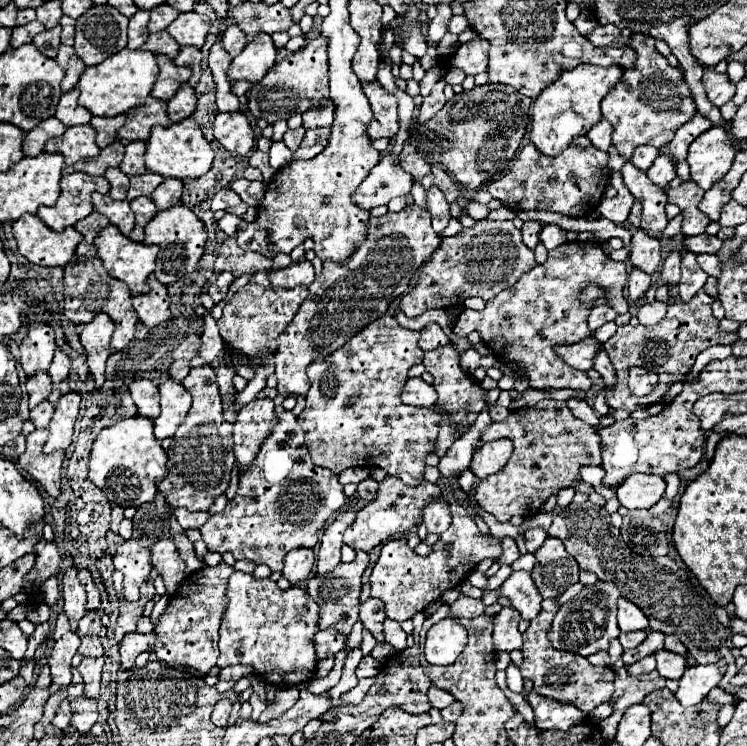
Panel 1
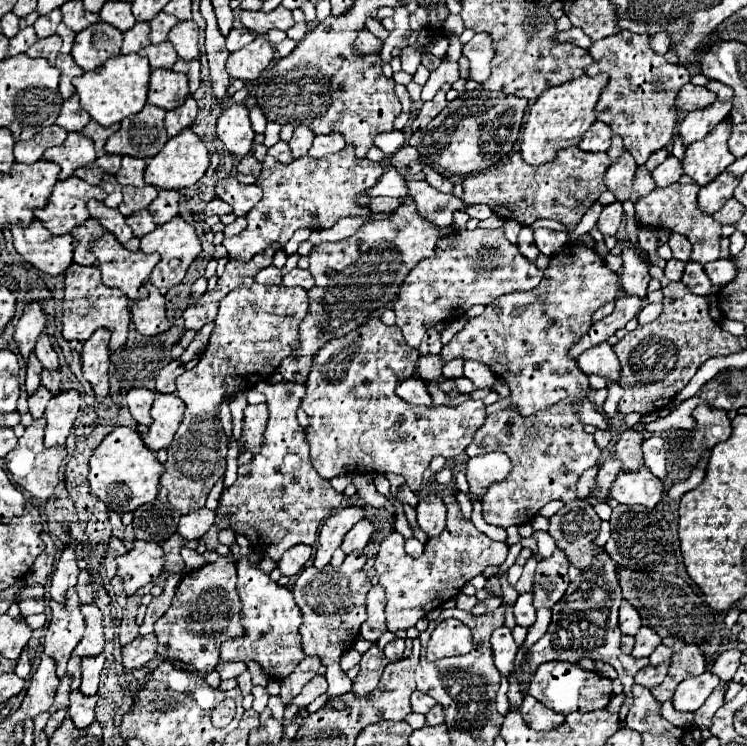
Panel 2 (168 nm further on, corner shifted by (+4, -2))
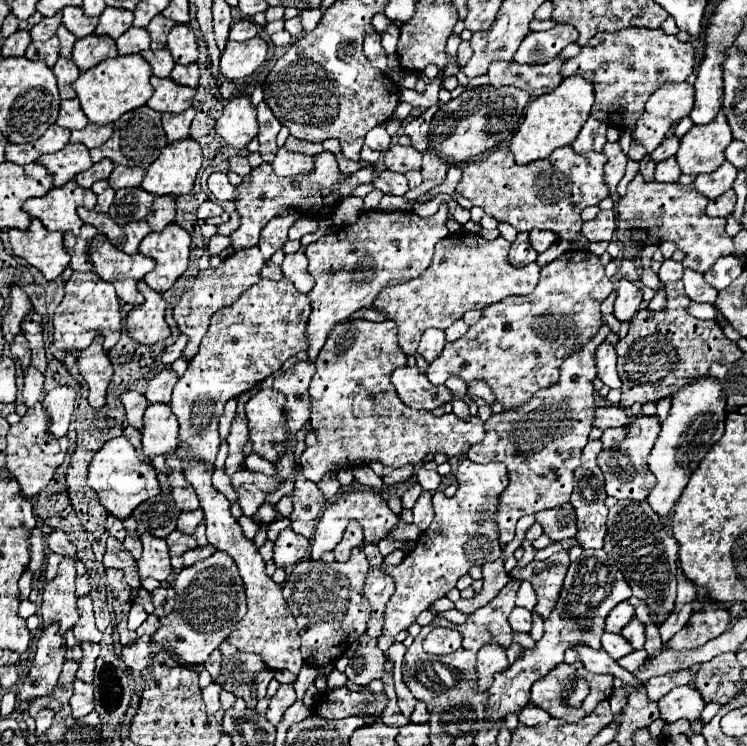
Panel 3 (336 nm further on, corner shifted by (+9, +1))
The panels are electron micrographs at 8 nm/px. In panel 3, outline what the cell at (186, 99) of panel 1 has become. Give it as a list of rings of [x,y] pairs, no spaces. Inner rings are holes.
[[[189,108],[181,114],[169,114],[165,112],[163,114],[163,128],[165,128],[165,134],[167,134],[167,142],[177,142],[177,140],[185,140],[189,138],[189,126],[191,126],[191,120],[195,118],[195,110]]]

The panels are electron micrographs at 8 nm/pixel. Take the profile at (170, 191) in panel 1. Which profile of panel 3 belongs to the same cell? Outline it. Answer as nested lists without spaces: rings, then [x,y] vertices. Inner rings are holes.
[[[155,198],[153,210],[147,216],[147,224],[153,232],[161,232],[175,222],[175,198]]]

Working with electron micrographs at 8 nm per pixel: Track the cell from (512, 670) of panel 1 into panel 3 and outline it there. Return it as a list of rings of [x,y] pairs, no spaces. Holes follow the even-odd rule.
[[[529,704],[525,706],[521,712],[519,712],[519,724],[523,726],[537,726],[541,722],[547,722],[549,720],[549,714],[545,714],[541,708]]]

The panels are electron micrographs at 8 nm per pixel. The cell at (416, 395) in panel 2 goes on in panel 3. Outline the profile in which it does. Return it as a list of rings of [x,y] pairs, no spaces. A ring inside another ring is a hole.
[[[403,366],[391,376],[399,398],[415,410],[435,410],[451,402],[451,390],[447,386],[433,386],[419,368]]]

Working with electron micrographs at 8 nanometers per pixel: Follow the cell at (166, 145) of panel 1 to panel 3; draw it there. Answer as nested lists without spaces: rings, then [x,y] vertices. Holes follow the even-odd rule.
[[[195,140],[173,142],[149,166],[141,188],[155,196],[185,196],[193,188],[201,162],[201,146]]]

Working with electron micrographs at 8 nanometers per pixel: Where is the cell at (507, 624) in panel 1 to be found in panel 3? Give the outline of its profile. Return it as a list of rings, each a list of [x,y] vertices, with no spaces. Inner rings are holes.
[[[487,644],[477,654],[477,688],[479,692],[485,692],[489,688],[489,682],[493,682],[493,674],[503,672],[509,666],[507,654],[503,646]]]

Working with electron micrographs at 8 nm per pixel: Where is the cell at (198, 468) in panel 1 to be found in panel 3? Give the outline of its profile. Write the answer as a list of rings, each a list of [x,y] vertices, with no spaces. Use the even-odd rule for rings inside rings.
[[[287,278],[275,280],[261,280],[259,284],[251,286],[241,298],[225,308],[219,310],[209,324],[209,330],[201,342],[197,356],[189,362],[187,372],[177,380],[171,400],[171,410],[179,420],[179,448],[173,456],[167,456],[167,464],[171,466],[169,484],[171,494],[181,510],[197,510],[197,494],[185,478],[181,478],[181,450],[185,454],[193,454],[197,458],[205,458],[207,462],[215,462],[219,450],[219,416],[223,414],[223,406],[227,400],[237,398],[241,392],[251,390],[267,376],[275,374],[283,362],[295,356],[301,350],[309,348],[307,342],[307,322],[311,314],[311,302],[305,294],[301,294],[293,282]]]

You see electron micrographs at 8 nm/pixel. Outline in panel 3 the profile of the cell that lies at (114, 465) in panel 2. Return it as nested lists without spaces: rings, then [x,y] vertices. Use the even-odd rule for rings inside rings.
[[[125,436],[105,442],[105,446],[93,456],[93,460],[89,464],[87,482],[97,492],[99,502],[119,520],[129,518],[141,502],[149,500],[151,496],[157,496],[161,490],[155,468],[137,458],[135,448],[131,446],[131,442]]]

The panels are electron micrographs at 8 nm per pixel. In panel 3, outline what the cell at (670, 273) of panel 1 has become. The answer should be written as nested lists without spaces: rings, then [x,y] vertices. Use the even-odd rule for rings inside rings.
[[[663,260],[661,270],[659,270],[659,278],[661,278],[661,282],[675,282],[675,280],[681,280],[683,270],[685,270],[685,268],[681,266],[681,262]]]

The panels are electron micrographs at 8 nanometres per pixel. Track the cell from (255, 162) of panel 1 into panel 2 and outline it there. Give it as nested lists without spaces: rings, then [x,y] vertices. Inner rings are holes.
[[[246,155],[246,157],[242,157],[240,159],[240,163],[238,163],[238,173],[244,173],[244,175],[254,175],[254,177],[258,177],[260,175],[260,171],[262,171],[262,167],[260,167],[262,163],[260,161],[256,161],[256,157],[254,155]]]

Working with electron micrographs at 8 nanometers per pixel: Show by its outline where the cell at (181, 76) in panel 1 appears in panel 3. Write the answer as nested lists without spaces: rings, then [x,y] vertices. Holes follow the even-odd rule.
[[[151,76],[153,96],[149,98],[147,106],[157,112],[171,112],[179,114],[193,106],[195,90],[187,86],[177,86],[171,78],[155,78]]]

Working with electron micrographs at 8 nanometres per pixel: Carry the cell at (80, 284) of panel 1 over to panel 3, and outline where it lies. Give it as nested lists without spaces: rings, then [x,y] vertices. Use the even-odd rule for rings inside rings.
[[[73,272],[65,284],[65,298],[57,306],[53,328],[57,350],[85,350],[95,336],[103,336],[103,348],[111,350],[119,342],[121,334],[121,304],[113,284],[103,282],[95,272]]]

